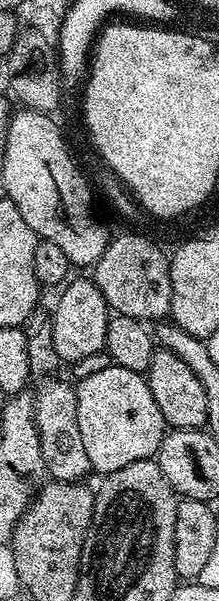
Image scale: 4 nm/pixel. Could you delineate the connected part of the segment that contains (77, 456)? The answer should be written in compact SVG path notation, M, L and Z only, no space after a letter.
M56 378L44 379L34 393L34 418L40 434L42 463L58 482L79 482L92 471L83 436L80 435L77 392L72 383Z

